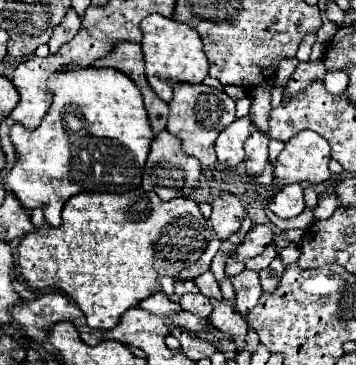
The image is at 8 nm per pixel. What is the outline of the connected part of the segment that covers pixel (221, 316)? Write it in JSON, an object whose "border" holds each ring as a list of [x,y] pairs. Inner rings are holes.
{"border":[[[224,299],[222,301],[214,301],[214,311],[210,315],[210,321],[220,331],[230,333],[234,337],[238,349],[242,349],[244,347],[244,337],[248,333],[248,323],[246,323],[246,319],[242,315],[238,315],[238,311],[234,307],[234,301],[230,301],[228,309],[222,303],[224,303]]]}

